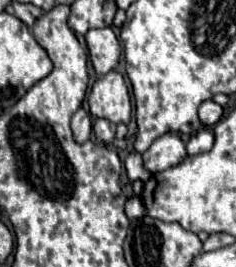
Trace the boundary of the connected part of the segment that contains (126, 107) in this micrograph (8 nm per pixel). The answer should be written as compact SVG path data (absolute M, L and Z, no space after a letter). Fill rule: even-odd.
M111 71L95 81L89 95L89 111L93 117L103 117L113 123L131 121L131 97L123 77Z

